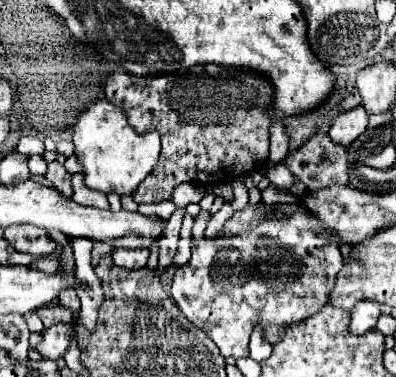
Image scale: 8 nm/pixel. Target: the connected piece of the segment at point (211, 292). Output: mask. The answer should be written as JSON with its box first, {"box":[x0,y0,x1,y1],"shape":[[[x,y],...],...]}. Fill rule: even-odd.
{"box":[171,203,343,359],"shape":[[[259,203],[257,207],[247,205],[243,211],[235,213],[229,219],[229,227],[241,227],[237,235],[195,241],[197,245],[191,251],[189,263],[179,267],[173,277],[171,297],[177,307],[219,347],[223,357],[239,359],[249,355],[249,337],[257,323],[263,327],[269,343],[277,343],[277,333],[283,333],[285,323],[299,323],[329,301],[335,277],[343,267],[339,243],[311,231],[315,219],[299,215],[291,205],[275,207],[277,211],[293,211],[283,219],[259,219],[267,207],[269,205],[265,203]],[[259,253],[279,257],[275,259],[277,263],[289,261],[289,255],[297,255],[297,279],[287,285],[282,277],[268,277],[253,263]],[[239,273],[246,273],[246,277],[239,279]]]}

